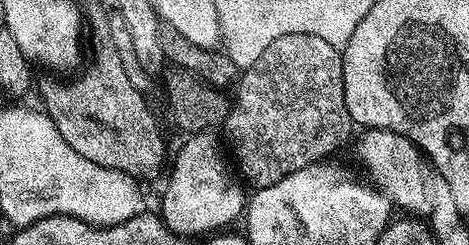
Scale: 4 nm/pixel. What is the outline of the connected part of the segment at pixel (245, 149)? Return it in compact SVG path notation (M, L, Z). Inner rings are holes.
M309 33L282 35L282 39L274 39L274 43L270 43L270 47L266 47L266 51L262 51L262 55L258 55L258 59L241 73L244 74L241 77L239 74L236 97L234 93L222 133L228 136L228 145L232 148L231 160L234 165L236 160L241 173L239 176L249 186L252 184L256 189L270 187L302 167L331 158L339 145L347 143L354 130L354 122L350 111L346 111L342 53L326 43L326 39L318 39L318 35Z

